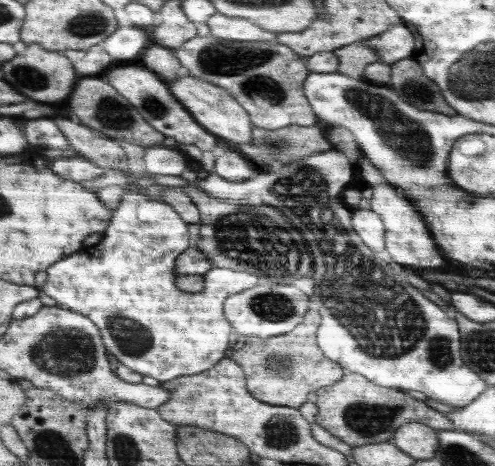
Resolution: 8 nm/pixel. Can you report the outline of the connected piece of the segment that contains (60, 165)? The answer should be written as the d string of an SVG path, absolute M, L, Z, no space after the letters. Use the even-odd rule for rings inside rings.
M80 155L71 158L47 160L48 166L50 166L56 174L68 181L94 181L94 179L100 177L105 170L105 168L92 163L89 159Z

